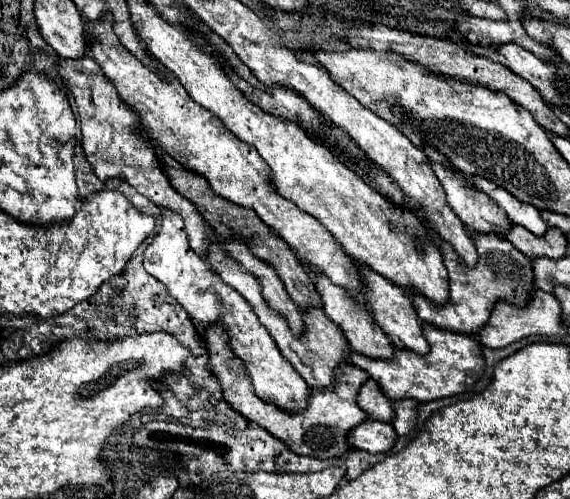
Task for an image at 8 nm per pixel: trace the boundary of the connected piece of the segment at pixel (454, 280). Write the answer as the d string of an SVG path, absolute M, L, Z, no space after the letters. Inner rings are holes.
M476 233L472 237L476 251L478 251L478 263L476 267L468 267L458 253L450 247L450 243L442 243L440 251L444 257L444 265L448 269L448 281L450 281L450 297L446 305L432 305L428 297L422 293L412 293L412 305L416 309L416 315L420 321L432 323L440 329L456 331L472 335L480 331L480 327L486 325L486 319L490 319L490 311L496 301L506 299L516 305L526 305L530 299L530 291L534 289L532 283L532 261L520 253L508 239L498 237L494 233Z

